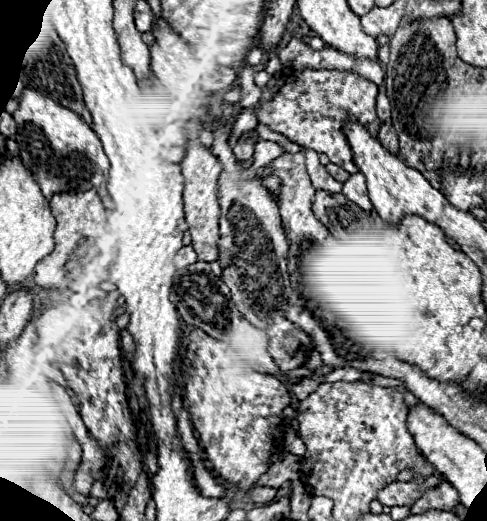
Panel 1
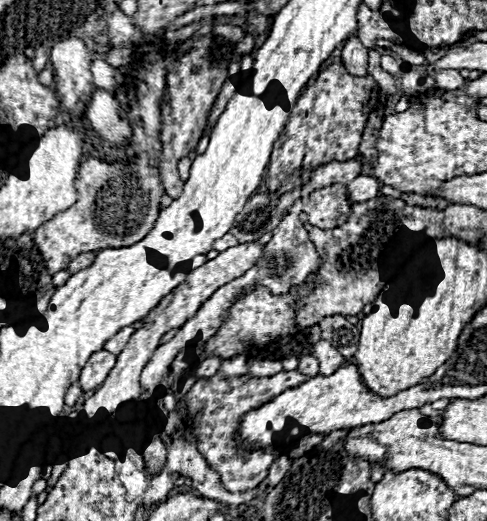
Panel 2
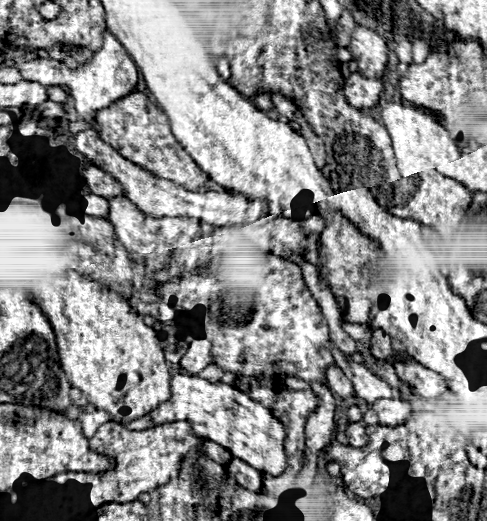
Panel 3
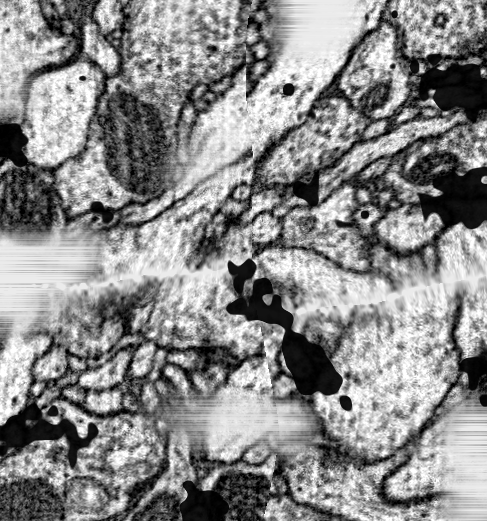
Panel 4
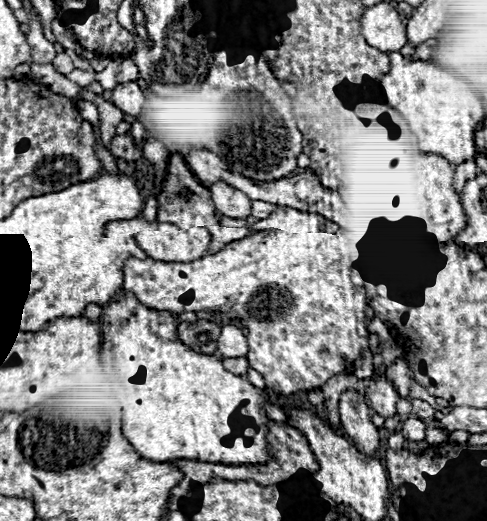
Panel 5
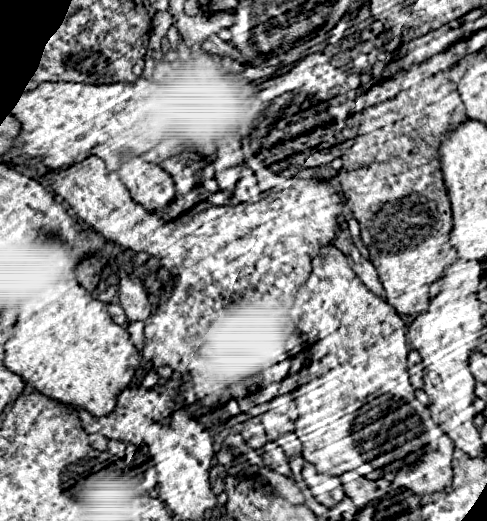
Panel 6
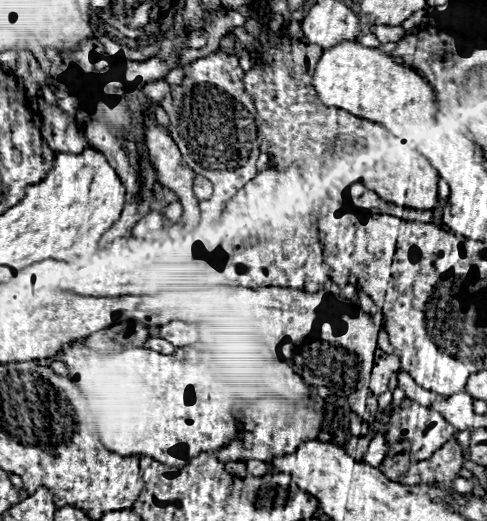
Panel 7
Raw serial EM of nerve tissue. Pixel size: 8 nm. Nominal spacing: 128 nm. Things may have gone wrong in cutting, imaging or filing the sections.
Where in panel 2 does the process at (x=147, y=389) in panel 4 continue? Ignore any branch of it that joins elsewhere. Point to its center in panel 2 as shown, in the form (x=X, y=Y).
(x=154, y=456)

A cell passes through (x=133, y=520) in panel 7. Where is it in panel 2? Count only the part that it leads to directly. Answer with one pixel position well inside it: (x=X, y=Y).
(x=413, y=505)

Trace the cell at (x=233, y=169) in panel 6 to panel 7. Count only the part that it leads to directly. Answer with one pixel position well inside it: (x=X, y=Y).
(x=174, y=174)

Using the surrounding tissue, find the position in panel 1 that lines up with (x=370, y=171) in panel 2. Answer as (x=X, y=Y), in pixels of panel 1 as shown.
(x=308, y=389)

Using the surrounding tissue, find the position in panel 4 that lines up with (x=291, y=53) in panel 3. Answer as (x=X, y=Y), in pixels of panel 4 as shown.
(x=171, y=36)

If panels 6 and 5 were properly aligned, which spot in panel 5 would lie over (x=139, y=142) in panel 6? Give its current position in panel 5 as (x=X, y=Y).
(x=127, y=216)

